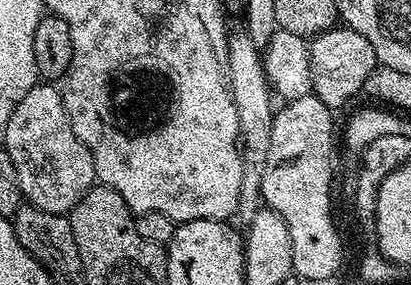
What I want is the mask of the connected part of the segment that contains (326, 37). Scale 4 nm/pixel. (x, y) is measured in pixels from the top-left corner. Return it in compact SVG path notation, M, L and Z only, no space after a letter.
M348 28L324 30L309 42L311 56L311 74L313 76L313 94L330 111L337 112L340 106L345 106L356 94L360 95L365 88L367 76L376 70L379 63L375 56L375 48L359 32Z

